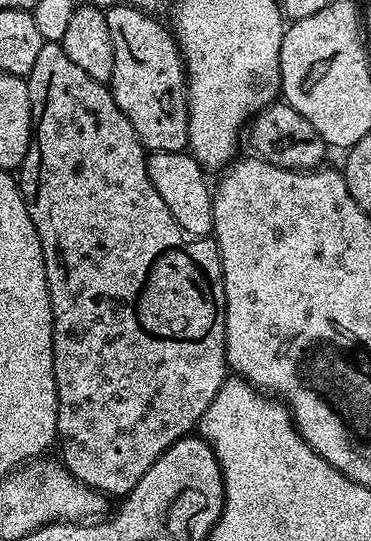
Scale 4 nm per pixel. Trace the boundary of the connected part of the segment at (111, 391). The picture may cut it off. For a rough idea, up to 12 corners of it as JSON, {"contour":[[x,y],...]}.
{"contour":[[44,42],[17,181],[63,465],[126,496],[228,377],[223,262]]}

